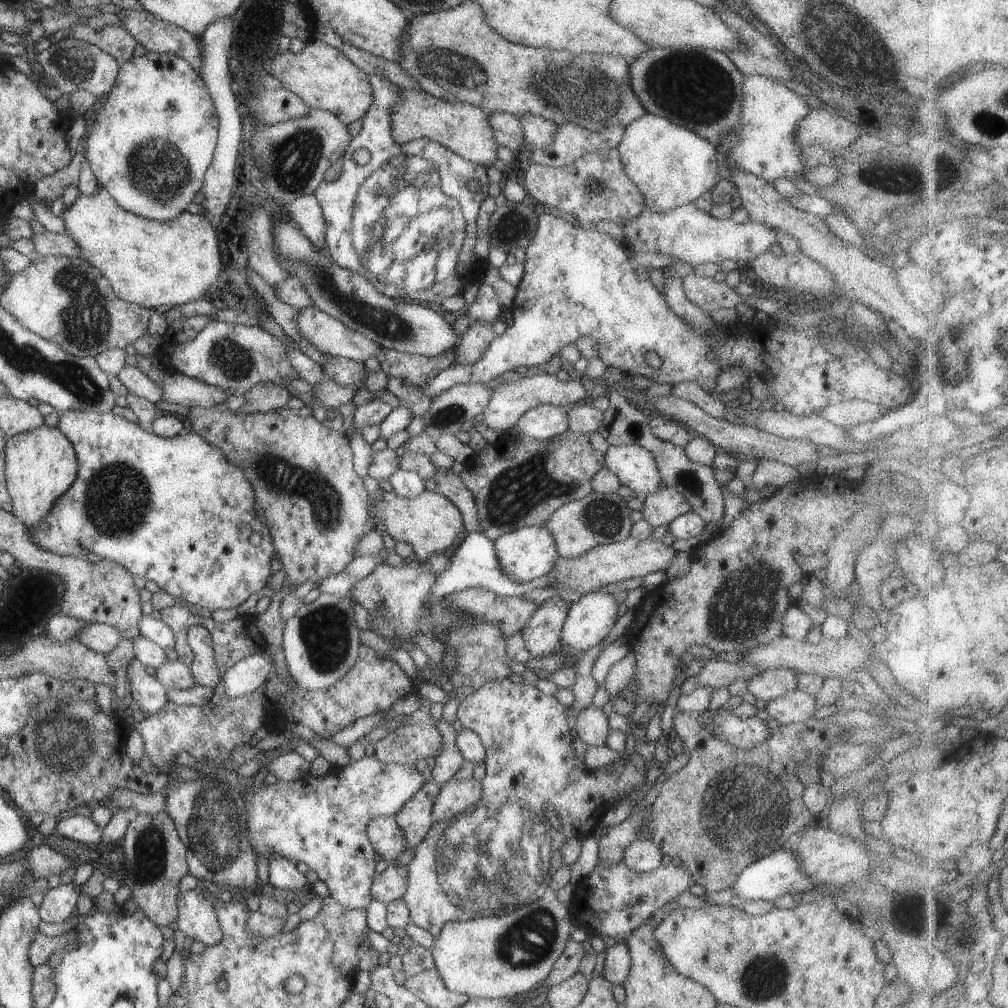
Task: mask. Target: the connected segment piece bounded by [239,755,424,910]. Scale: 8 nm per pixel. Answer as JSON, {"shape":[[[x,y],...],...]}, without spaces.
{"shape":[[[373,755],[365,756],[359,760],[349,763],[344,767],[331,767],[326,776],[323,778],[315,778],[311,776],[309,772],[302,774],[297,780],[294,781],[281,781],[278,780],[270,785],[263,785],[260,789],[253,791],[252,789],[239,789],[242,794],[242,798],[246,804],[246,822],[248,828],[249,838],[251,840],[252,848],[257,855],[263,855],[267,859],[275,853],[288,858],[294,863],[304,862],[309,869],[314,870],[319,880],[325,882],[328,888],[328,894],[331,895],[340,905],[343,905],[346,909],[364,909],[372,901],[370,893],[370,886],[374,873],[375,851],[370,845],[369,839],[366,833],[366,824],[375,817],[394,815],[402,806],[421,788],[424,783],[424,778],[421,773],[414,767],[414,765],[400,765],[393,763],[384,763],[377,760]]]}

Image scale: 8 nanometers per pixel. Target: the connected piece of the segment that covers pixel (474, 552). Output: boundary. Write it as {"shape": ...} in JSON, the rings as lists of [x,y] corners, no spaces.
{"shape":[[[469,531],[463,542],[453,552],[450,565],[438,573],[436,581],[431,585],[431,588],[428,588],[426,600],[435,601],[436,599],[446,597],[449,593],[456,593],[473,587],[484,588],[493,594],[508,597],[519,597],[534,588],[551,587],[548,584],[550,581],[548,572],[526,583],[516,583],[514,580],[509,579],[508,576],[505,576],[500,570],[500,564],[496,559],[494,541],[489,540],[481,532]]]}

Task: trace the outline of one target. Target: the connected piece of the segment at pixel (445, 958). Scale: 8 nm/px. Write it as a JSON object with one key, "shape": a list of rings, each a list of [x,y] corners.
{"shape":[[[551,895],[502,915],[446,922],[432,940],[432,959],[444,987],[468,997],[523,995],[547,976],[573,930],[571,907]]]}

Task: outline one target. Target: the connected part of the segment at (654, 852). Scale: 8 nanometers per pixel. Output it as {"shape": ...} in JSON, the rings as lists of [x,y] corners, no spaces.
{"shape":[[[636,838],[624,848],[622,861],[633,872],[646,873],[661,865],[661,856],[653,841]]]}

